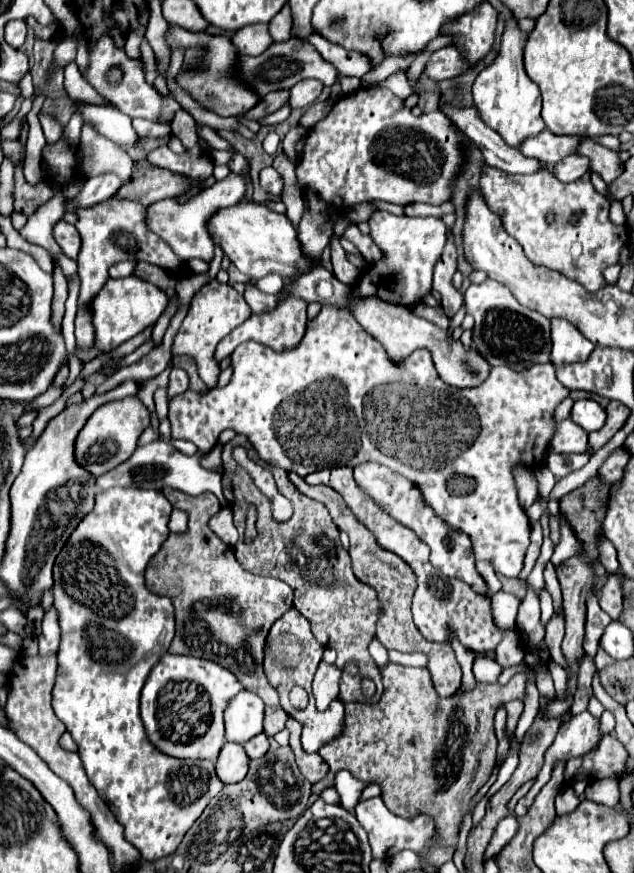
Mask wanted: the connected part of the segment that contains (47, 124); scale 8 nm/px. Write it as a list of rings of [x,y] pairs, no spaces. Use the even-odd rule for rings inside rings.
[[[40,112],[38,114],[46,142],[48,144],[56,143],[62,136],[62,127],[52,115]]]

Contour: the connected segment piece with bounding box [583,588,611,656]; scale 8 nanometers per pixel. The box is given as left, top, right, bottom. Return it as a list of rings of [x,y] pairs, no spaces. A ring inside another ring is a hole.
[[[591,588],[589,596],[587,596],[587,626],[585,626],[585,644],[583,644],[587,654],[591,654],[591,656],[597,654],[599,638],[609,622],[611,622],[611,618],[601,610],[595,588]]]

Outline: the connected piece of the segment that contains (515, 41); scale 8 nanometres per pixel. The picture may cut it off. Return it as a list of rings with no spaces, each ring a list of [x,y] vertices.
[[[515,20],[507,22],[505,32],[501,36],[499,56],[491,66],[479,72],[473,84],[473,100],[479,110],[479,116],[483,116],[483,122],[489,128],[493,128],[515,150],[521,150],[519,144],[523,144],[527,136],[537,136],[537,132],[545,130],[545,122],[541,118],[539,86],[533,84],[523,70],[525,40],[527,40],[527,34],[517,28],[517,22]]]

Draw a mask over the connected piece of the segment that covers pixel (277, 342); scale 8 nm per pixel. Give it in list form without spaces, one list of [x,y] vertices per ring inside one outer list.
[[[287,298],[283,300],[273,312],[269,314],[251,314],[249,320],[243,322],[243,326],[235,328],[223,342],[219,342],[217,352],[215,352],[215,362],[221,362],[223,358],[227,358],[241,342],[253,340],[259,344],[265,344],[269,348],[273,348],[275,352],[283,352],[283,350],[293,350],[297,348],[297,344],[301,342],[303,334],[305,334],[305,326],[307,326],[307,316],[305,316],[305,308],[307,304],[299,298]]]

